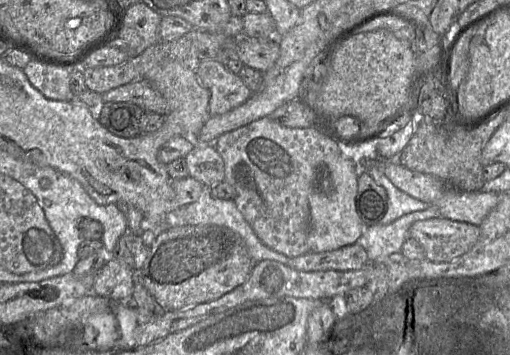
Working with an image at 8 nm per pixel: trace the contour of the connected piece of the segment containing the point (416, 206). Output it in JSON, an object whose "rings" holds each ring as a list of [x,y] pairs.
{"rings":[[[361,166],[366,170],[375,182],[383,187],[387,194],[388,208],[379,225],[388,225],[400,217],[425,210],[429,205],[418,199],[415,199],[397,188],[393,182],[381,172],[381,168],[374,166]]]}

